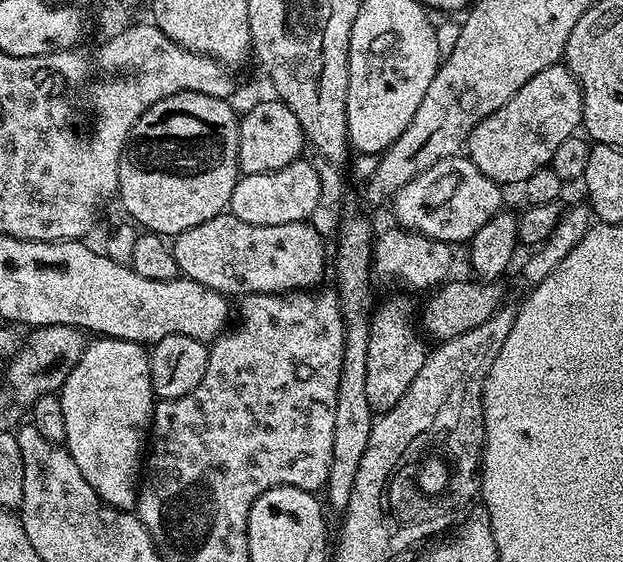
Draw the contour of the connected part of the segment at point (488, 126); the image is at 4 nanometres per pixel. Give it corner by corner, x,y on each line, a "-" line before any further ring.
567,66
547,67
542,73
534,73
502,109
490,113
468,134
467,158
496,183
523,184
530,173
551,164
558,145
577,134
583,117
584,98
578,81

